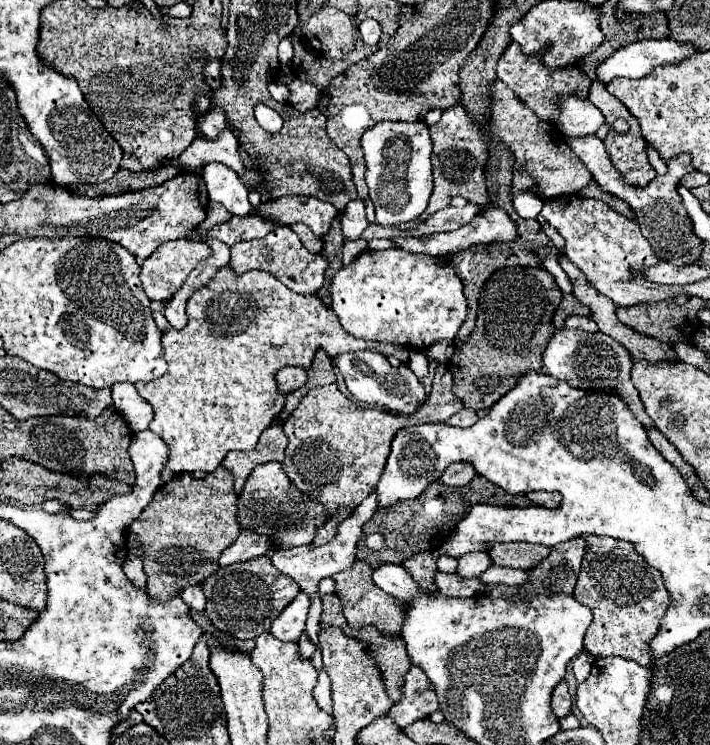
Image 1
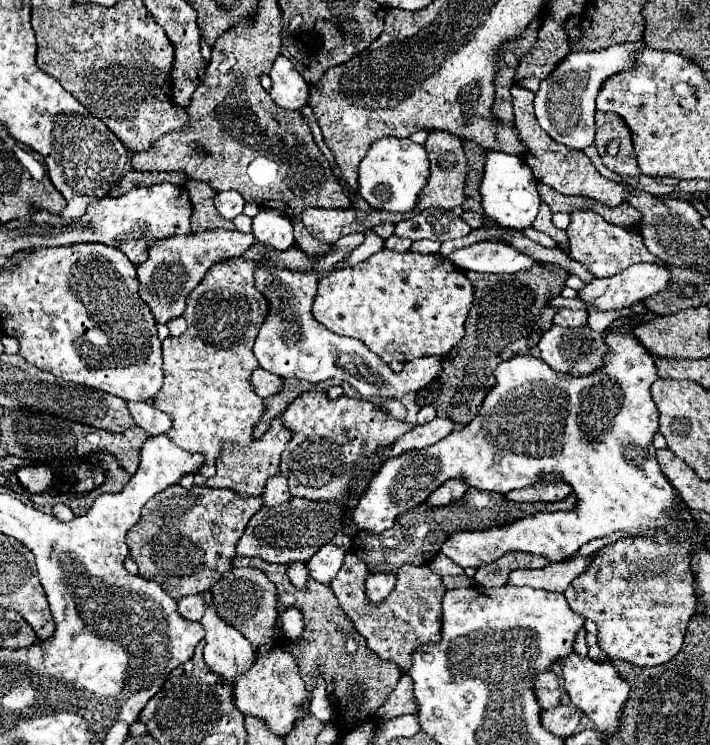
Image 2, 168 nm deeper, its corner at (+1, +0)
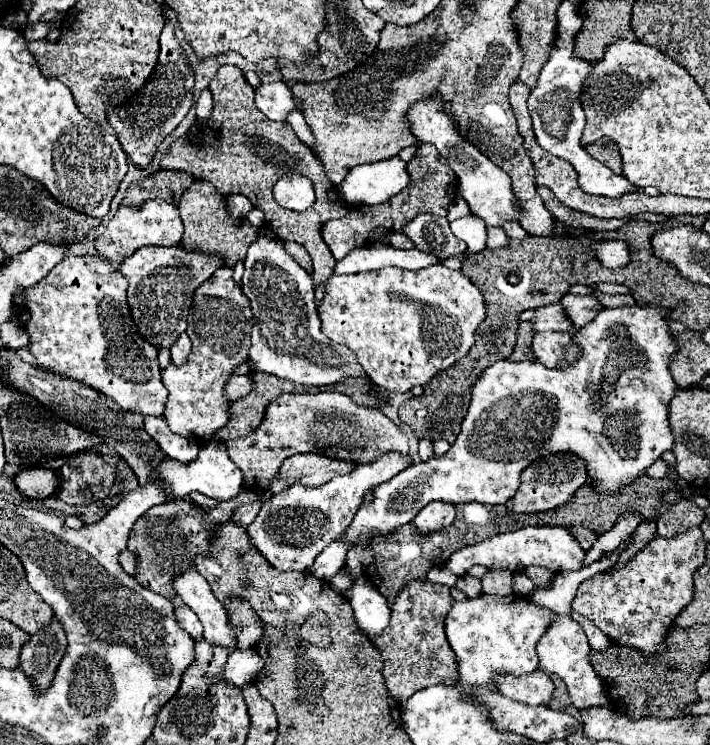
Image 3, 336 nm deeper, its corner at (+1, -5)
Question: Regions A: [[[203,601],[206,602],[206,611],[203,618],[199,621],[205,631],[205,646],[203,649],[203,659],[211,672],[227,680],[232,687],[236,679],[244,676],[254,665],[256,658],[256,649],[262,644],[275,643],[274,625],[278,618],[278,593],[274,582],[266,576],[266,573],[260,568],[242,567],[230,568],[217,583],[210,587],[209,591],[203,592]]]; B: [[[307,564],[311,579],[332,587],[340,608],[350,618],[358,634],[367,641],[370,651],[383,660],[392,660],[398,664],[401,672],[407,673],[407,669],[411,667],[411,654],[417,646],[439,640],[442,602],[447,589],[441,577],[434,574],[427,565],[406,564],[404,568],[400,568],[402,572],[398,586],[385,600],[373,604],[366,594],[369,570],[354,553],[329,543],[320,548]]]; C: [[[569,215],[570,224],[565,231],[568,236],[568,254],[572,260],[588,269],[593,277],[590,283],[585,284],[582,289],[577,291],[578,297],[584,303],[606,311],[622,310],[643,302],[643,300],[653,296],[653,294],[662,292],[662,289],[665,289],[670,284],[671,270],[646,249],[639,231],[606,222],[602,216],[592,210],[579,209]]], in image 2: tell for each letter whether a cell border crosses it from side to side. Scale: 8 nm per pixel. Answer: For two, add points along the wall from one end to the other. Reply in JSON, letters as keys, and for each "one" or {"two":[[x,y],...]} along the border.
{"A":{"two":[[209,590],[216,613],[228,624],[235,627],[255,649]]},"B":{"two":[[347,552],[338,571],[328,584]]},"C":{"two":[[659,261],[633,263],[614,275],[593,278]]}}

